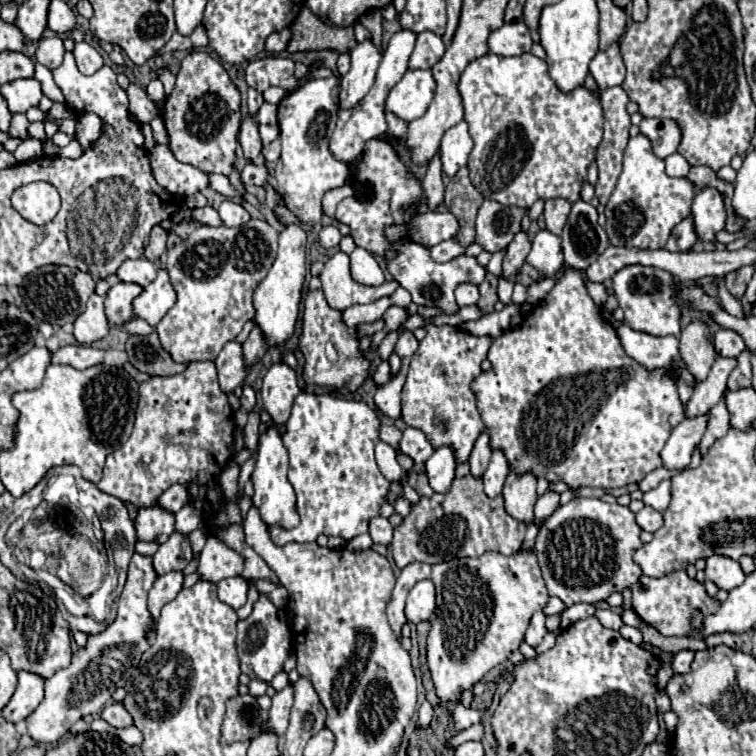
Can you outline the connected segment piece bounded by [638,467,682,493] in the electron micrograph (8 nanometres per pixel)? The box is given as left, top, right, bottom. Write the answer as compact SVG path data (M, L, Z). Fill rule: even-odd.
M664 467L657 468L648 473L645 478L638 483L639 489L644 493L648 492L656 488L661 481L672 478L672 476L675 476L678 472L682 472L682 470L668 470Z

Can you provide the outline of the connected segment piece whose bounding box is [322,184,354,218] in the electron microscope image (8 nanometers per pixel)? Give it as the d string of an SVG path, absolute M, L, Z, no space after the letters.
M346 184L346 186L338 188L338 190L330 190L330 192L326 192L326 196L324 196L324 200L322 200L324 212L326 212L330 218L334 218L336 204L338 204L340 200L344 200L346 196L352 196L352 194L354 194L354 190L352 190L352 186L350 186L350 184Z

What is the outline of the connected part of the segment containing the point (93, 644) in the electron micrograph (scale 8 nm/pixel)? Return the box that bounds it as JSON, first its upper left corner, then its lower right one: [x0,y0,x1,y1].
[26,554,158,744]

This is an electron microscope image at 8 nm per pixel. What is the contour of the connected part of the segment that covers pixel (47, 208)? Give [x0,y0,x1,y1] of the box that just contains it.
[11,182,60,222]

